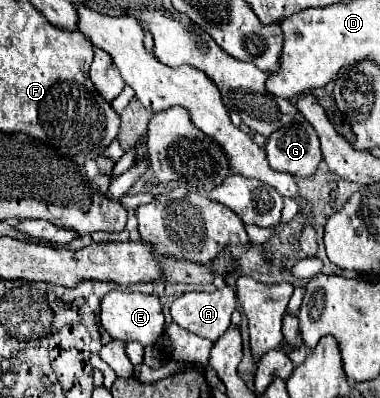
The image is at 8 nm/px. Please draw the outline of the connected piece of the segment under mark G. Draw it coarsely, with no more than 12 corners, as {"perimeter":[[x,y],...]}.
{"perimeter":[[308,120],[272,132],[268,162],[278,172],[312,176],[322,160]]}

